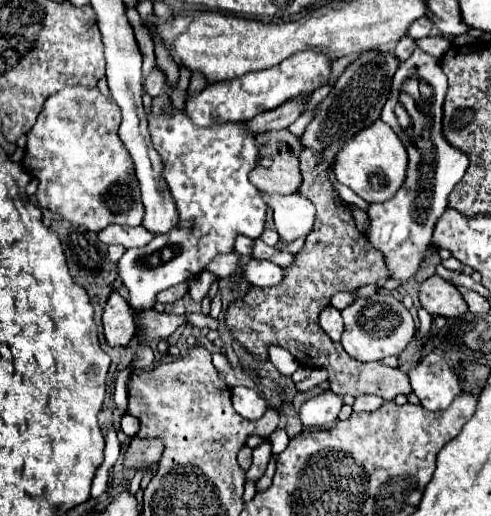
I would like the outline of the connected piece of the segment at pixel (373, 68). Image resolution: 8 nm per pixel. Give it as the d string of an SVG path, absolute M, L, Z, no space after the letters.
M364 52L362 58L346 66L344 74L334 82L330 94L318 104L314 120L300 136L302 154L298 156L302 170L302 186L298 194L316 206L314 230L304 238L304 246L294 256L294 262L284 268L286 278L282 278L278 286L252 286L244 298L234 300L224 314L224 322L234 340L240 342L258 362L268 358L270 344L282 346L296 358L298 364L302 364L302 368L324 368L328 372L332 392L342 396L374 394L384 400L394 400L398 394L408 396L412 392L408 376L400 368L392 368L382 362L356 362L318 326L318 314L330 304L330 298L336 292L354 292L360 286L390 278L390 270L386 270L382 254L378 254L378 250L362 238L362 232L354 224L352 210L344 206L344 200L330 182L330 168L344 142L380 118L396 68L398 60L392 52Z

